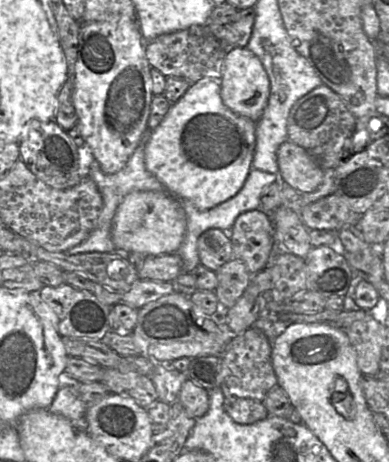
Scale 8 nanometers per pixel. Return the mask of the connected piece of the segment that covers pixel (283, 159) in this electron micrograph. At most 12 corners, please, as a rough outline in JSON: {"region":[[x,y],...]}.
{"region":[[287,140],[277,151],[279,178],[311,193],[324,170]]}

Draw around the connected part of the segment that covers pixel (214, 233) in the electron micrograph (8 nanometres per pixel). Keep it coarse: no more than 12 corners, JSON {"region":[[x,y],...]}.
{"region":[[231,229],[198,239],[200,264],[214,272],[233,259]]}

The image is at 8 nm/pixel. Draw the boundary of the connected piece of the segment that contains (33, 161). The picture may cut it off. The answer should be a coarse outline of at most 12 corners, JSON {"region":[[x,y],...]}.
{"region":[[30,120],[20,159],[52,188],[88,176],[78,147],[55,120]]}

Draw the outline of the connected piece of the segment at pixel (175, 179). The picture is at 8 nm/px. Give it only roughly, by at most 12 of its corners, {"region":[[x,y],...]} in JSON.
{"region":[[220,81],[191,83],[152,130],[145,167],[208,210],[243,187],[256,122]]}

